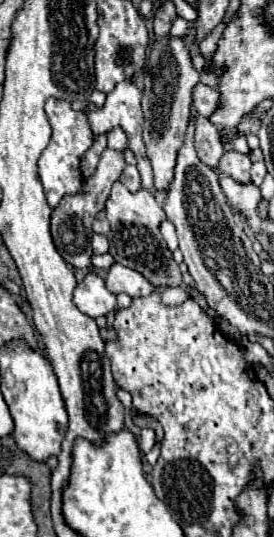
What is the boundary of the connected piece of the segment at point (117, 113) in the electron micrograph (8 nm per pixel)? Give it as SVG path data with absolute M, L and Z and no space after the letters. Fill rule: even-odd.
M123 81L119 83L111 93L107 93L107 101L100 110L89 113L89 121L91 121L91 129L97 135L111 131L113 127L121 127L127 133L129 139L129 149L133 151L135 159L137 159L137 169L141 173L141 181L143 187L149 189L151 193L155 193L155 189L151 189L151 165L145 157L145 147L143 147L143 139L141 139L141 127L143 127L143 111L141 111L141 91L137 89L135 83L131 81Z

